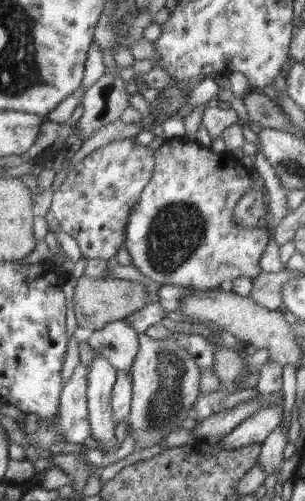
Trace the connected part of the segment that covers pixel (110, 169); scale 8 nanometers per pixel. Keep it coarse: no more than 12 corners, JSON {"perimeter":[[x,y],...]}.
{"perimeter":[[135,136],[67,171],[49,210],[85,259],[126,248],[155,150]]}

